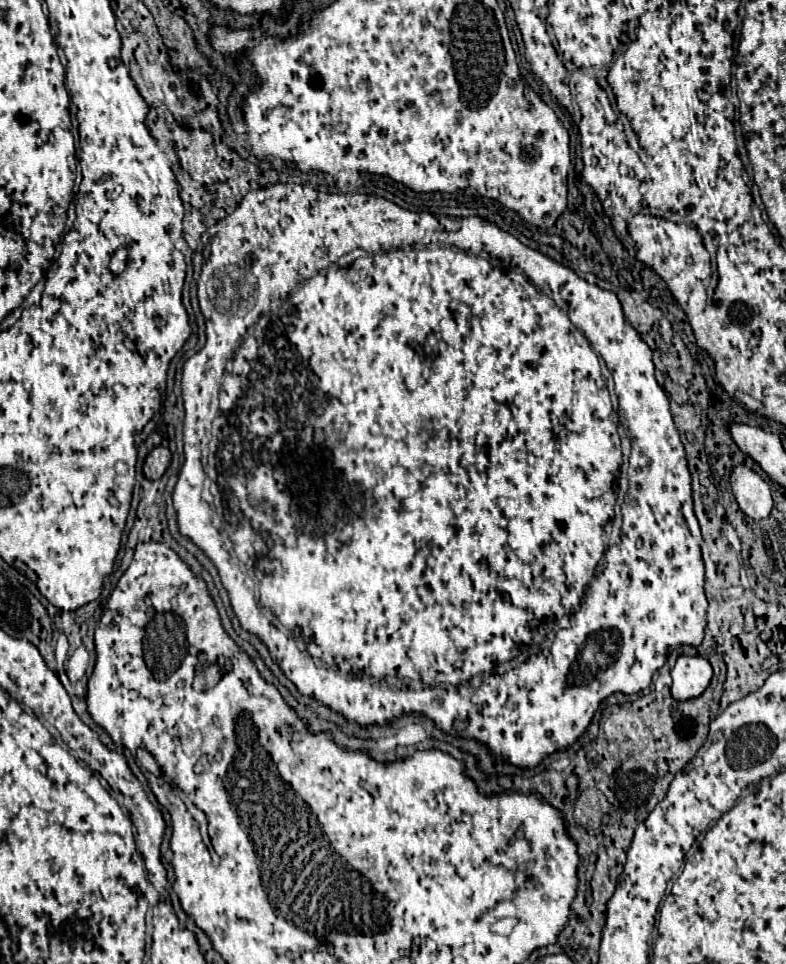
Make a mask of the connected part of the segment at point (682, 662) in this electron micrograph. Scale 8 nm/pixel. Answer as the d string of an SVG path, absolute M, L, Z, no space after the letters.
M678 656L672 668L672 696L676 700L690 700L700 696L712 680L712 666L702 656Z

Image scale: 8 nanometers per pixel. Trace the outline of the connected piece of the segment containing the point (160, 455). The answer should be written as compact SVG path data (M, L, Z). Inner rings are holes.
M156 446L156 448L148 454L148 458L146 458L146 462L144 462L144 476L146 476L148 480L160 478L160 476L166 472L166 468L170 466L170 460L172 460L170 450L168 450L166 446Z

